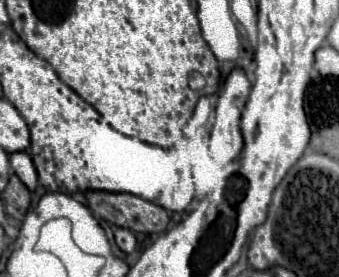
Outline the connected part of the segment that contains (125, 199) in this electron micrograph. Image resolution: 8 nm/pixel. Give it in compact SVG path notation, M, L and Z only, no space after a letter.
M88 190L84 196L86 206L92 210L92 214L120 228L130 228L132 232L160 234L166 230L166 224L170 220L162 206L142 200L134 194Z

